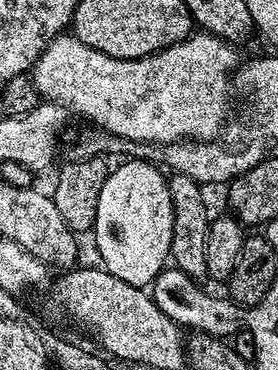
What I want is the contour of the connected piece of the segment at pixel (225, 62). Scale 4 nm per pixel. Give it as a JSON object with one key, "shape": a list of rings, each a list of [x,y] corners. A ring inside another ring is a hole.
{"shape":[[[63,32],[57,34],[34,61],[32,77],[39,95],[45,101],[64,106],[73,113],[75,110],[80,117],[95,122],[99,131],[130,142],[208,142],[217,139],[227,125],[225,122],[226,113],[230,110],[232,75],[240,65],[240,59],[234,50],[237,49],[223,38],[205,32],[194,32],[183,42],[177,42],[143,58],[113,58],[104,52],[88,48],[73,33]]]}

